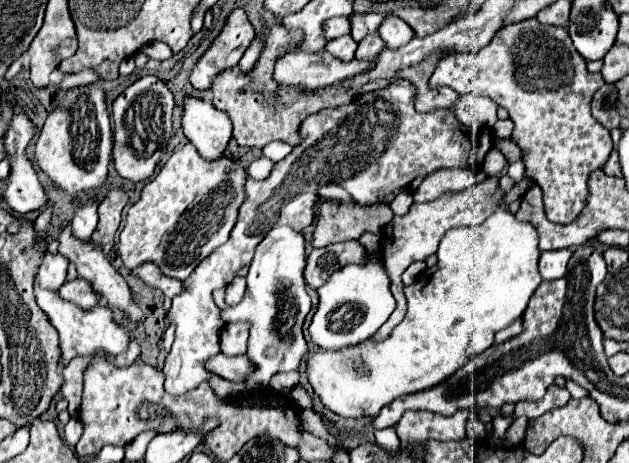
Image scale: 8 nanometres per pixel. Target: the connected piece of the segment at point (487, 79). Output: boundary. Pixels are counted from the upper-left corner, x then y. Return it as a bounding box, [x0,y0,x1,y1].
[432,18,612,224]

